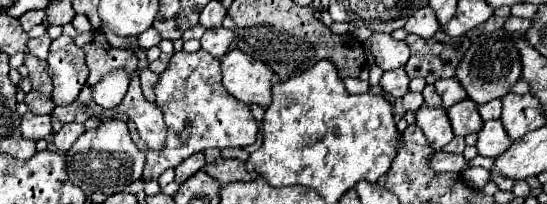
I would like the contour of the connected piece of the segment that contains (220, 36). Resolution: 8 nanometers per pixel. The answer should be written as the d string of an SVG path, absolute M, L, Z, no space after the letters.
M218 27L218 29L208 29L204 33L204 37L200 39L200 43L202 43L202 49L206 49L212 57L220 59L228 51L228 45L232 43L232 37L234 37L234 33L230 29Z

